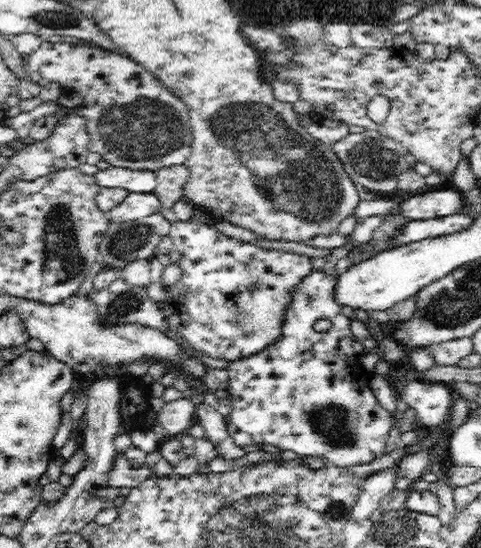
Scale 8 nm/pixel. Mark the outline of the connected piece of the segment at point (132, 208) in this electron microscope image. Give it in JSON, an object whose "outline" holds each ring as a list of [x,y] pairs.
{"outline":[[[129,192],[129,195],[117,207],[111,209],[107,216],[112,223],[125,226],[129,222],[157,213],[160,209],[160,199],[154,193]]]}

